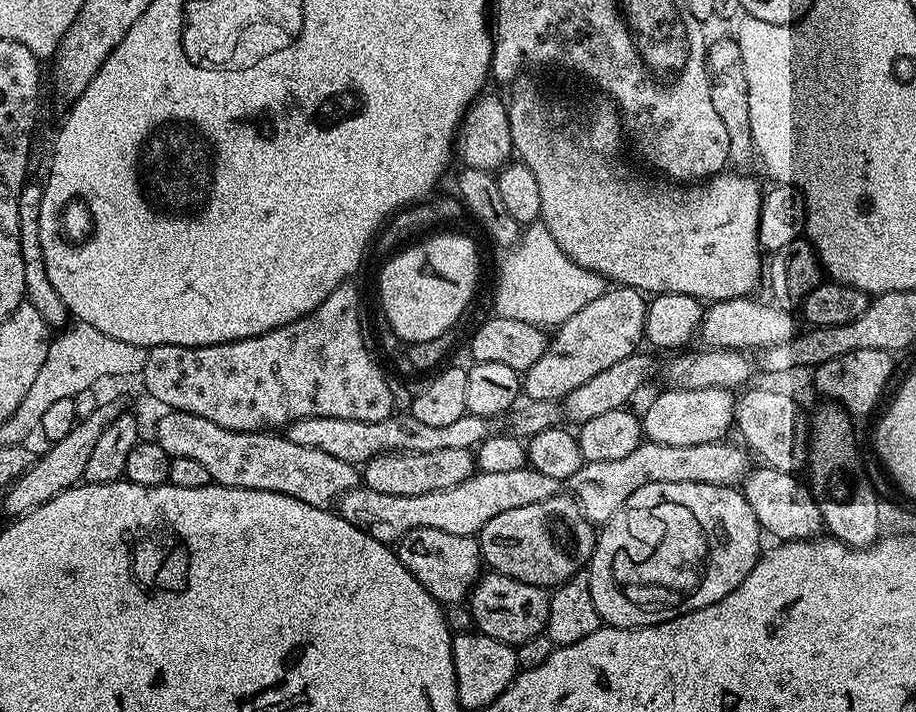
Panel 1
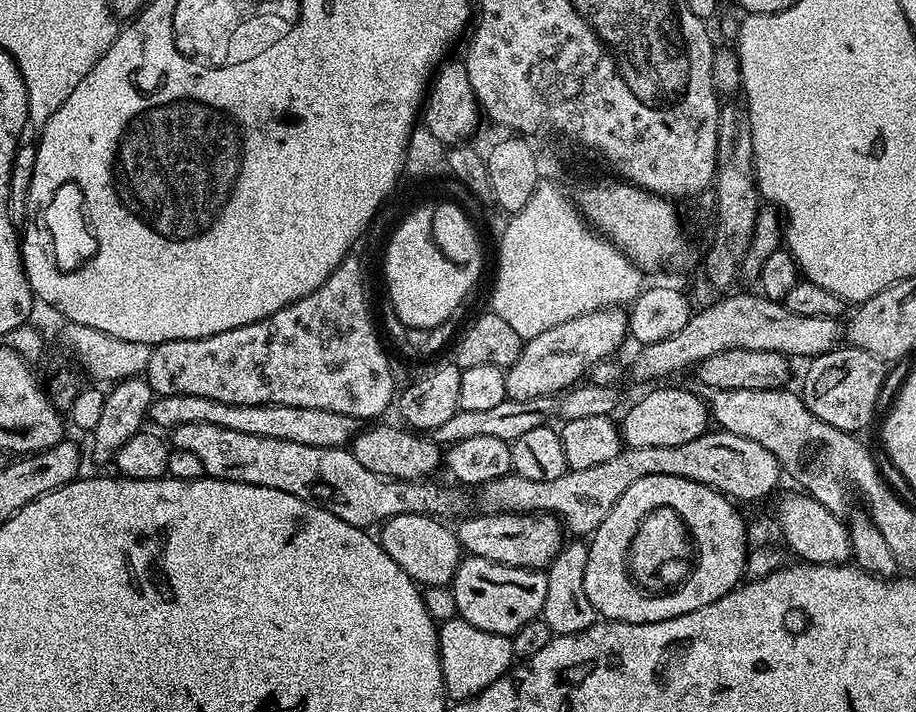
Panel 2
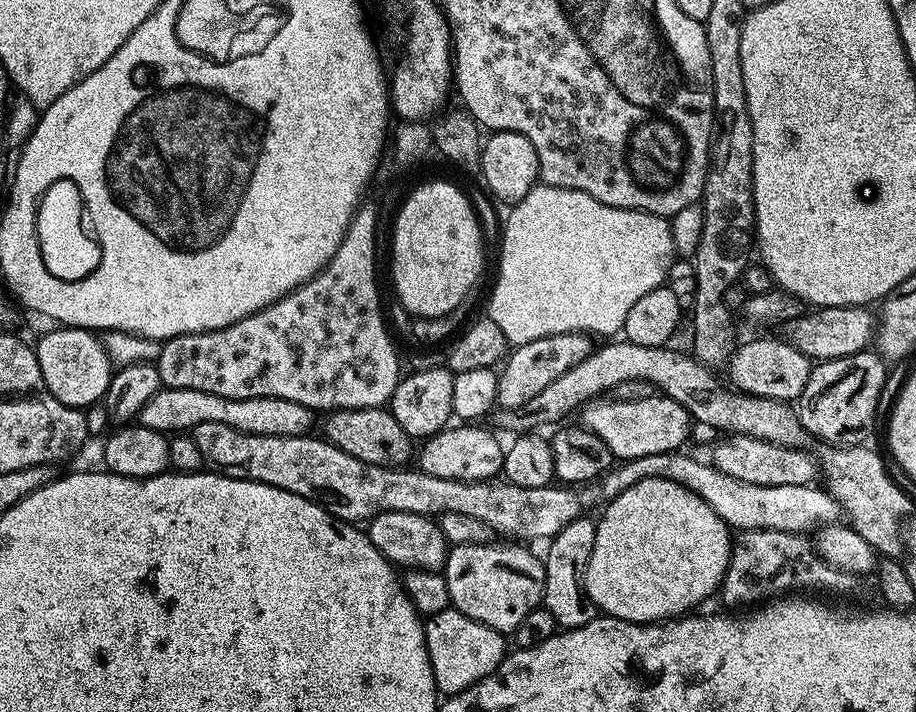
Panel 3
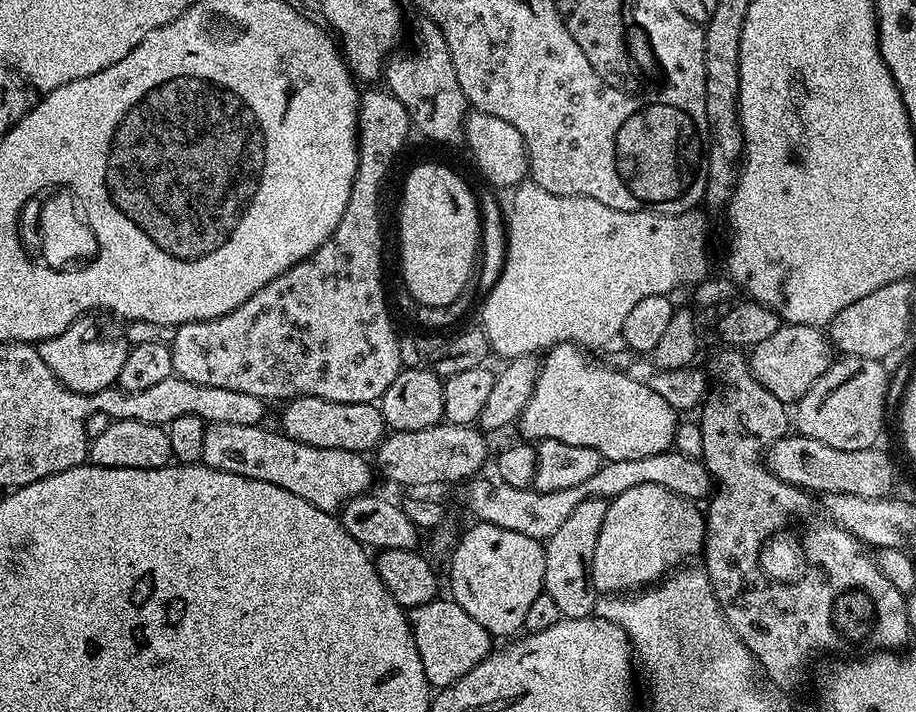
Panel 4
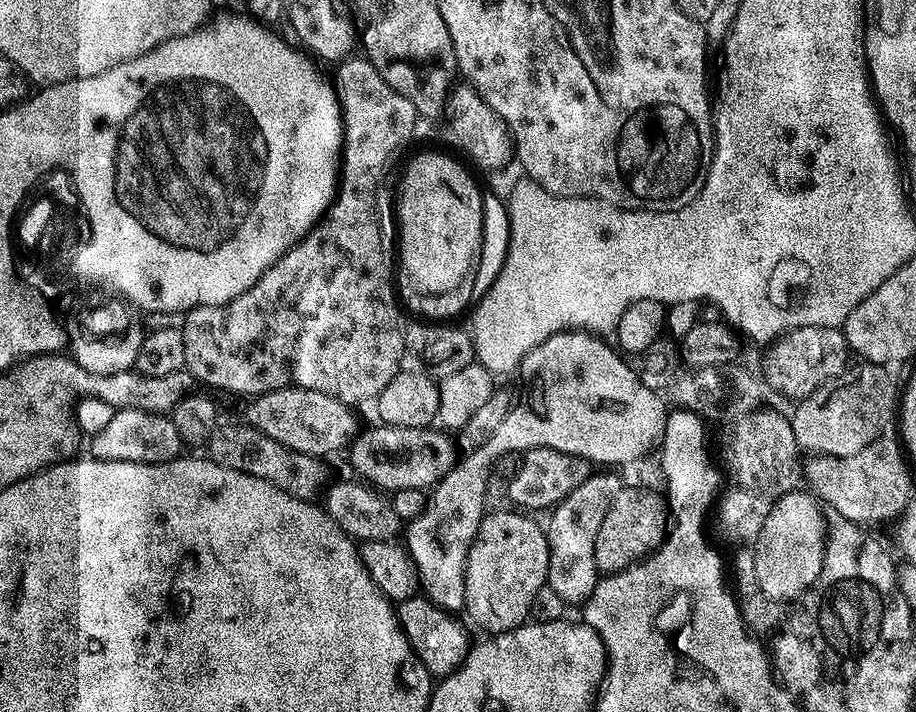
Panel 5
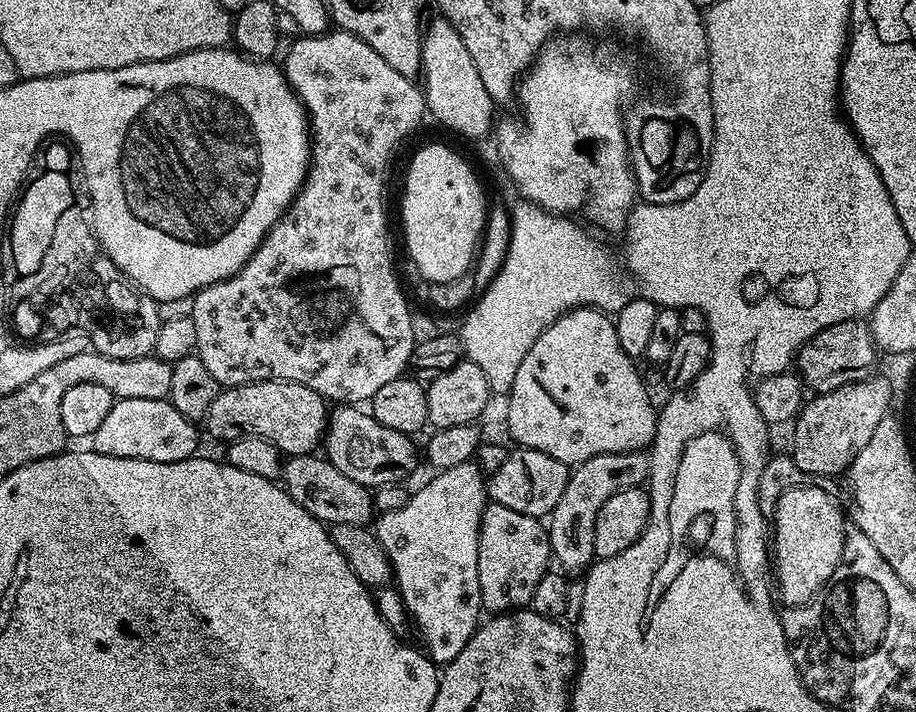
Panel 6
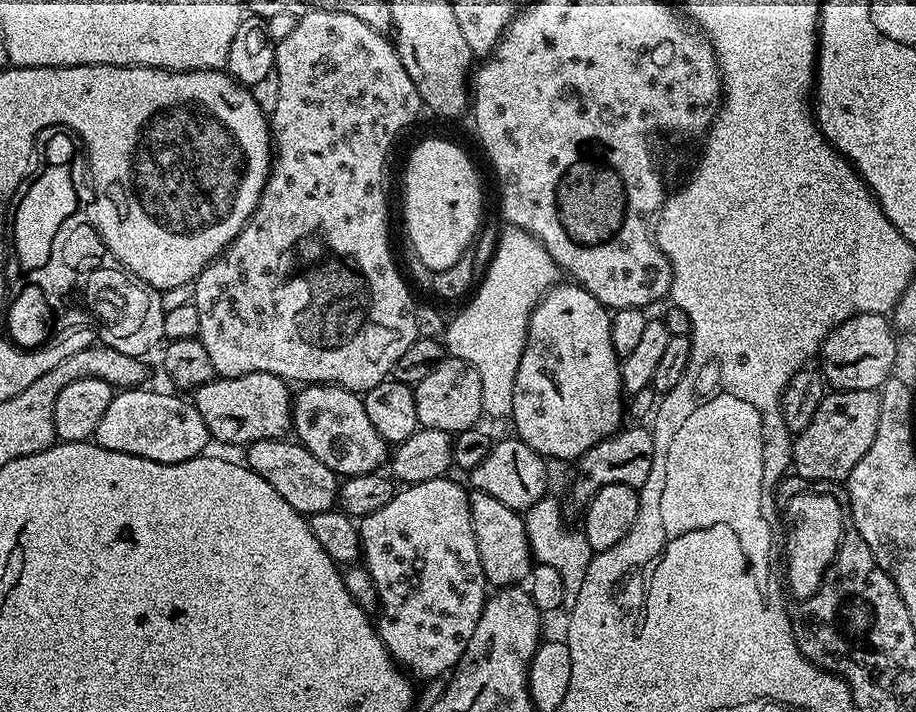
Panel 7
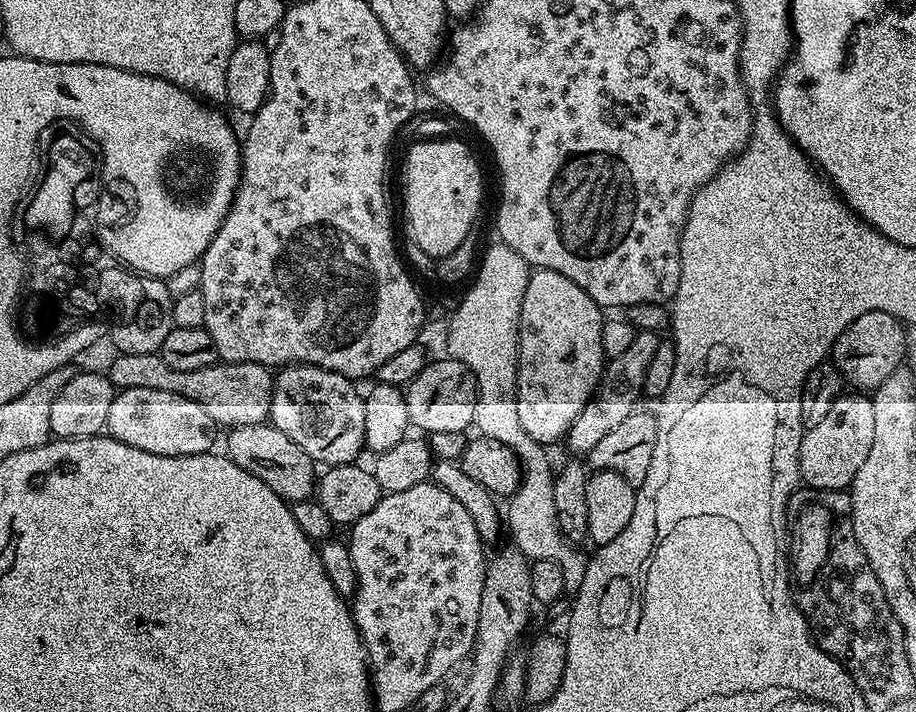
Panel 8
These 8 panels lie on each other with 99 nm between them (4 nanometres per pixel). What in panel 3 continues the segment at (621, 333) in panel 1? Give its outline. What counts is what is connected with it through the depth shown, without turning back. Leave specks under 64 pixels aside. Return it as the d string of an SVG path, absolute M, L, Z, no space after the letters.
M563 332L513 347L498 372L497 405L504 410L526 406L526 402L530 402L530 398L538 398L538 394L542 394L554 378L562 378L566 370L578 366L578 362L582 362L593 347L593 341L583 332Z

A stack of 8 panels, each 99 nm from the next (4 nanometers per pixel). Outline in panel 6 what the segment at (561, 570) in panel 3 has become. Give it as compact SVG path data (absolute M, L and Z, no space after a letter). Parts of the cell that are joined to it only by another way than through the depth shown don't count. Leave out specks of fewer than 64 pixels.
M643 451L607 452L594 458L586 458L586 462L575 465L568 473L566 491L558 498L558 506L547 517L548 545L552 548L552 560L565 573L583 573L593 563L594 526L598 522L598 510L606 506L606 501L614 498L627 488L641 487L649 479L650 460Z

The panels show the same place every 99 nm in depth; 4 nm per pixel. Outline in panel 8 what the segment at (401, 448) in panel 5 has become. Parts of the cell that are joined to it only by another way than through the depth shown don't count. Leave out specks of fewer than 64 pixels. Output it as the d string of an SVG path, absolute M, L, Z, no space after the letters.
M290 364L275 373L272 401L268 411L270 422L282 430L317 465L351 464L359 452L365 451L366 414L364 398L348 377L331 372L317 364Z

